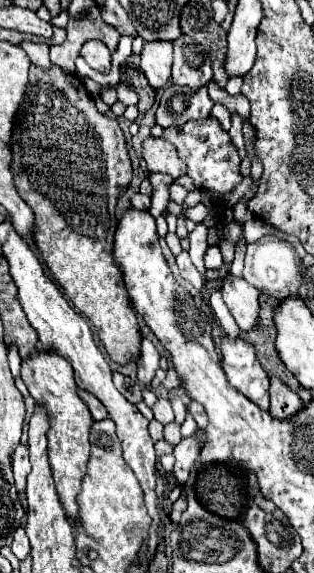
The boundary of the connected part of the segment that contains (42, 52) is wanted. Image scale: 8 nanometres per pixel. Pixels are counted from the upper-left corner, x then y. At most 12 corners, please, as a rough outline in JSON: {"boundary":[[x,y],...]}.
{"boundary":[[24,41],[20,47],[38,67],[52,65],[48,47]]}

